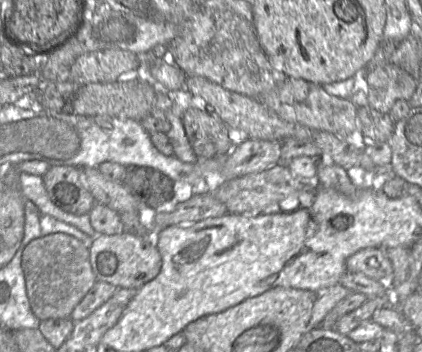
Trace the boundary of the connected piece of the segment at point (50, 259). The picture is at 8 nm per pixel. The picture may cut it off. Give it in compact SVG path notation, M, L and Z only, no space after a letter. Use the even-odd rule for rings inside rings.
M53 233L30 241L21 266L30 307L42 320L70 318L71 313L96 282L89 248L73 236Z

